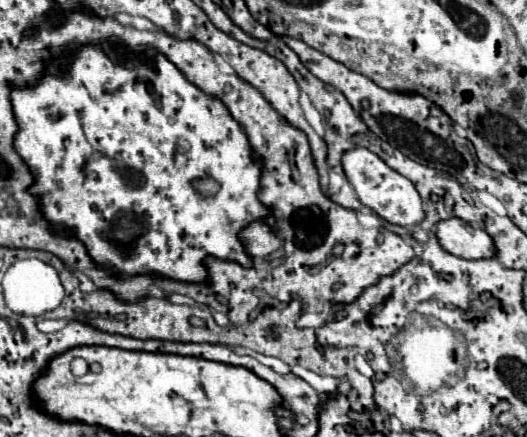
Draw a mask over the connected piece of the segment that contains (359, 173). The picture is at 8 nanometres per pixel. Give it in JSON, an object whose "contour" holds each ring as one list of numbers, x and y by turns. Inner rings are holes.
{"contour":[[353,147,353,149,345,151,345,155,341,155,341,165,343,165,343,171,345,171,349,183,357,191,359,201,363,205,367,205,369,209,373,209,381,219,385,219,387,223,393,223,393,225,407,227,407,229,411,229,423,221,425,211,423,211,421,197,419,197,415,185,409,179,405,179,403,175,399,175,397,171,393,171,391,167,387,167,387,163,381,161,375,153,371,153,365,147]]}

